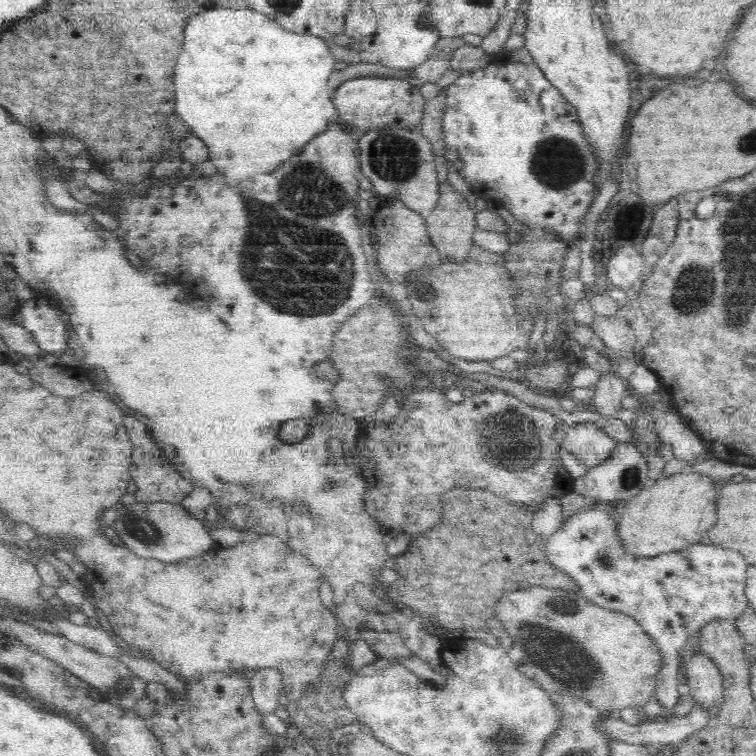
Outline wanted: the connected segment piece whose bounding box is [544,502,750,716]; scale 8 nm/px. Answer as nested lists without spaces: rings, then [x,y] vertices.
[[[594,503],[591,508],[588,510],[582,510],[582,512],[576,512],[576,514],[572,515],[569,519],[567,519],[563,525],[556,531],[554,534],[551,534],[549,537],[545,538],[544,542],[544,550],[548,561],[550,561],[556,568],[563,570],[568,576],[571,576],[576,582],[578,586],[579,593],[582,596],[586,597],[589,601],[592,601],[594,604],[601,606],[602,608],[618,611],[628,616],[631,616],[639,625],[646,631],[658,648],[660,648],[660,653],[662,653],[662,666],[660,666],[660,672],[658,676],[656,676],[656,697],[659,700],[660,705],[662,706],[663,716],[672,716],[674,712],[674,707],[678,702],[678,680],[681,676],[681,665],[684,660],[685,655],[683,654],[682,648],[686,647],[686,640],[688,637],[695,636],[696,632],[698,632],[705,624],[708,624],[711,620],[714,619],[731,619],[734,620],[737,616],[740,616],[745,610],[750,609],[749,602],[747,596],[745,595],[745,584],[746,584],[746,572],[748,572],[748,562],[746,560],[742,560],[740,558],[740,553],[732,552],[732,550],[728,548],[722,548],[721,546],[716,546],[715,544],[692,544],[692,546],[688,546],[686,548],[682,548],[682,550],[672,550],[673,552],[667,554],[660,554],[660,556],[656,556],[655,558],[644,558],[644,559],[636,559],[636,557],[632,557],[632,555],[628,555],[624,553],[623,546],[621,545],[618,533],[617,533],[617,520],[618,517],[616,515],[615,510],[611,510],[610,508],[600,504]]]

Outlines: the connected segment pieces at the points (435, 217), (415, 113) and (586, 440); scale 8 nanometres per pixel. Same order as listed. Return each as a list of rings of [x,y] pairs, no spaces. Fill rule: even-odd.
[[[444,183],[439,187],[439,200],[436,208],[425,215],[430,242],[436,247],[443,259],[462,262],[472,250],[472,236],[477,228],[474,220],[475,213],[473,209],[470,209],[469,202],[469,198],[464,198],[453,187]]]
[[[361,76],[343,82],[334,90],[332,102],[337,110],[336,121],[363,134],[386,126],[416,130],[422,120],[426,100],[419,87],[408,83],[407,79]]]
[[[578,422],[568,428],[561,446],[590,469],[606,462],[617,442],[593,423]]]

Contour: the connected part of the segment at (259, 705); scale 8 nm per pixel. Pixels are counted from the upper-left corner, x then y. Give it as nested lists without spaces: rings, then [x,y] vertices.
[[[262,668],[250,678],[251,695],[256,710],[262,714],[273,714],[283,702],[281,690],[283,678],[275,668]]]

